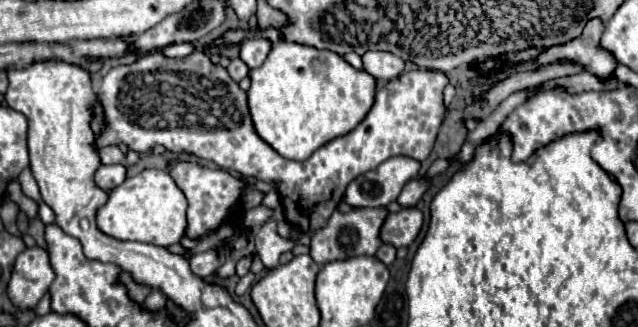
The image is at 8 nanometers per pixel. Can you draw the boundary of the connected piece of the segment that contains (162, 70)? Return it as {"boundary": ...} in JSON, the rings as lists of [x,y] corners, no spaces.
{"boundary":[[[146,54],[128,66],[112,68],[104,76],[98,98],[102,100],[102,108],[108,118],[108,130],[100,136],[100,142],[96,144],[106,146],[106,144],[122,142],[136,152],[148,152],[152,146],[162,144],[166,150],[188,152],[198,158],[212,160],[220,168],[236,170],[242,176],[256,176],[258,180],[274,180],[280,186],[286,220],[298,230],[312,234],[312,230],[324,226],[328,214],[332,214],[332,210],[336,210],[336,206],[340,204],[348,182],[354,180],[356,176],[374,170],[378,164],[382,164],[392,156],[408,156],[418,162],[424,162],[430,156],[444,118],[442,98],[446,86],[448,86],[448,78],[444,72],[418,68],[414,72],[400,74],[398,78],[390,80],[384,88],[376,92],[376,100],[370,112],[352,132],[330,140],[328,144],[318,148],[308,160],[296,162],[282,158],[252,130],[246,92],[242,92],[238,84],[232,82],[232,78],[228,78],[228,72],[224,68],[212,64],[206,54],[190,54],[188,58],[178,58],[178,60],[164,58],[162,54]]]}

